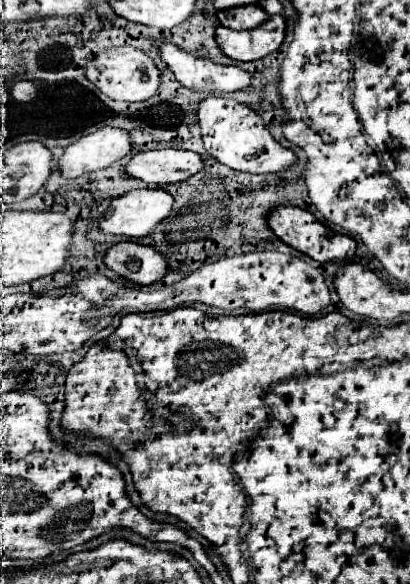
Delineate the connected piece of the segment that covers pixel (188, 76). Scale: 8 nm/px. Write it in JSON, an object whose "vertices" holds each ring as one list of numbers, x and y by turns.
{"vertices":[[155,41,161,49,161,59,173,71,175,79,187,89,205,91,205,93,233,93,247,89,253,75,239,69,237,65,219,65,207,59,193,57,177,49,169,41]]}

